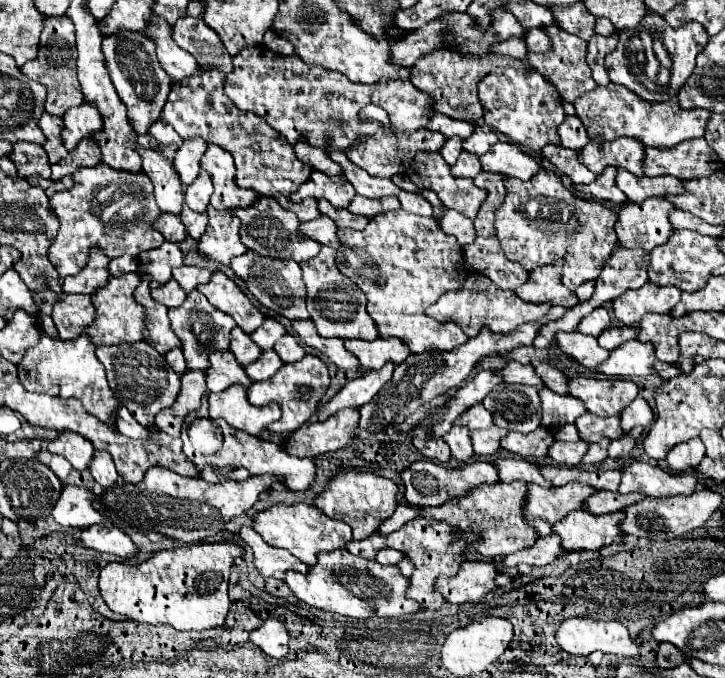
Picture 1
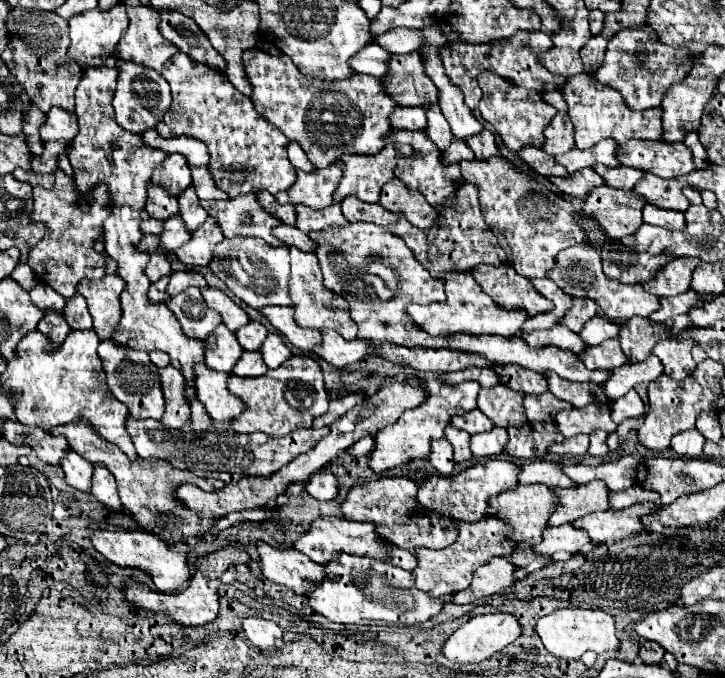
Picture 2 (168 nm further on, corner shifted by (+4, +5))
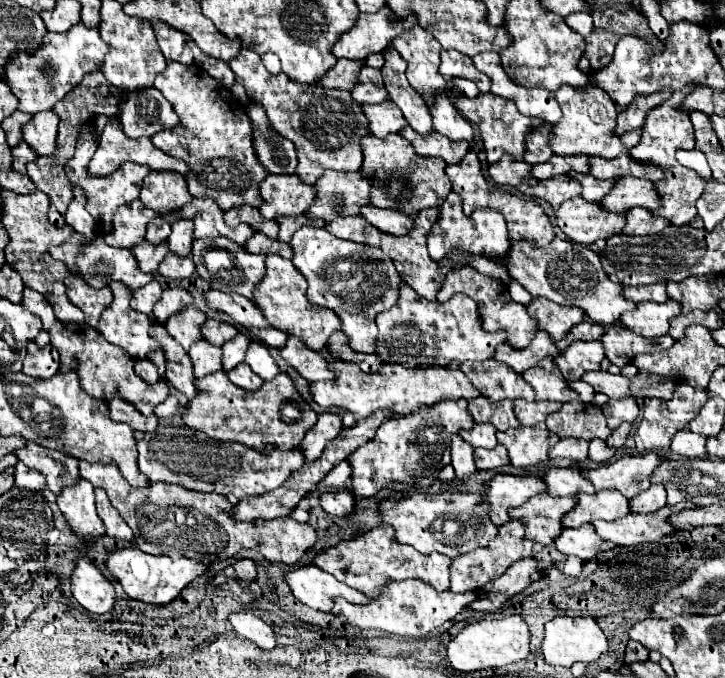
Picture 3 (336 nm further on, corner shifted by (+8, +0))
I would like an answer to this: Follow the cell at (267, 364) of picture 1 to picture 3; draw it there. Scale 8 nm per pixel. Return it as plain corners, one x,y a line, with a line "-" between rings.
247,364
235,366
227,376
229,376
229,380
231,380
235,386
239,386
239,388
243,388
243,390
249,390
249,392
259,390
259,386
263,384
263,380
261,380
259,376
255,376
255,372
251,372
251,368
247,368

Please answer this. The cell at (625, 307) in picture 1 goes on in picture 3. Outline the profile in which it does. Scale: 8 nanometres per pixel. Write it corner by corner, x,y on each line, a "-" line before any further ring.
553,238
553,242
547,246
533,246
531,242
519,240
511,244
511,248
507,250
505,264
507,264
509,276
517,280
531,296
535,298
543,296
547,300
553,300
555,304
577,306
595,324
611,326
619,320
623,312
635,308
631,300
623,300
623,296
619,296
621,284
613,282
607,276
607,272
601,266
599,256
583,244

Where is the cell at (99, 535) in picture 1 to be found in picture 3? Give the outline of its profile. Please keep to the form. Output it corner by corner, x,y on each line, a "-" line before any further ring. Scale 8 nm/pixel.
137,546
111,552
109,560
107,560
107,568
119,580
119,584
123,586
123,590
129,598
147,602
147,604
161,604
161,606
173,602
181,594
183,588
187,588
197,576
207,572
205,564
195,562
191,558
179,558
179,560
171,560
169,556
155,558
151,554
141,552

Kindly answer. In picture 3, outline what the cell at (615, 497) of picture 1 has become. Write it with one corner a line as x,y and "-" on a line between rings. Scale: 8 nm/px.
653,484
649,490
641,492
635,498
631,498
629,504
631,504
631,510
639,512
639,514
647,514
647,512
655,512
655,510
663,508
667,504
663,484

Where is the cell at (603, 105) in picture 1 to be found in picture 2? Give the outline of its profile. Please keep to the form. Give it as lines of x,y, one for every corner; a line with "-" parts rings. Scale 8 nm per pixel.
579,73
569,77
567,87
563,87
563,97
569,105
569,117
575,125
575,147
579,149
589,149
601,139
615,139
617,143
625,143
629,139
663,139
663,125
661,125
661,107
645,109
645,111
633,111
625,105
623,97
599,83
593,75
589,73

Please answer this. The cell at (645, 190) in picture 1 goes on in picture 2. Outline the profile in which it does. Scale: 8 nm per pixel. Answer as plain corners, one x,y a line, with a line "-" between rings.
593,167
609,187
623,189
623,191
633,191
635,183
645,175
645,171
633,169
633,167

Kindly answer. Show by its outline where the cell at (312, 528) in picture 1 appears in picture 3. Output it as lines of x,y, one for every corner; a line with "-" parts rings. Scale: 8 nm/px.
379,526
373,528
353,540
343,540
335,548
329,548
327,552
321,552
315,556
315,564
321,570
327,570
333,574
339,582
361,590
369,598
381,596
381,588
389,584
391,580
405,580
405,578
417,578
427,584
431,584
435,590
445,592
449,590
449,568
451,558
443,554
419,554
411,546
403,546
395,538
395,530
391,526

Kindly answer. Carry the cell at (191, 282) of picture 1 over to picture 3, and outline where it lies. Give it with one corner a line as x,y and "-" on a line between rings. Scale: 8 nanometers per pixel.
167,288
163,290
161,300
153,308
153,316
159,324
165,324
173,314
183,312
193,302
193,296
183,288

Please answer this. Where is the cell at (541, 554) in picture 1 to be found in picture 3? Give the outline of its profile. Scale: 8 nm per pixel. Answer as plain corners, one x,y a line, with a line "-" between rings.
583,524
579,528
565,528
563,534
555,540
559,552
567,556
577,556
581,560
593,560
601,552
603,538
597,536
591,524

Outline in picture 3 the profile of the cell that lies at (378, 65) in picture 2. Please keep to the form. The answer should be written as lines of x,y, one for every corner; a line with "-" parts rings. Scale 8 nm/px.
339,60
329,72
325,72
315,84
323,86
323,88
339,88
339,90
349,90
355,86
355,72
359,72
359,68
363,66
363,62
353,62
353,60

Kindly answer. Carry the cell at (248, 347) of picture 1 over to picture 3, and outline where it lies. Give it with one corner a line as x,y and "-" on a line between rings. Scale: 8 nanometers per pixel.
199,340
195,342
189,350
187,350
191,362
193,362
193,376
207,376
219,368
219,354
221,348
215,348
213,344
207,344
207,340

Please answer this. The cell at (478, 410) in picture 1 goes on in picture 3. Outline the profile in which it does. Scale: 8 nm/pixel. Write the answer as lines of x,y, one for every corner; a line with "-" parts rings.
475,424
471,432
461,432
461,438
475,448
495,448
497,446
495,432
497,430
491,428
491,424

